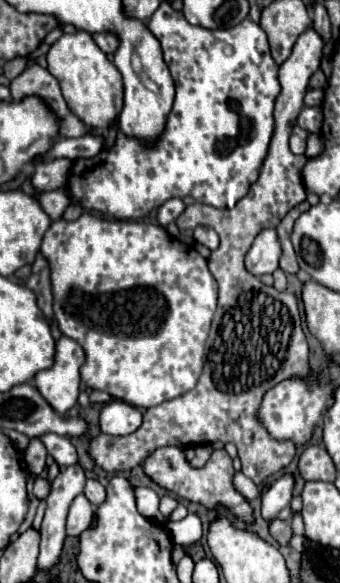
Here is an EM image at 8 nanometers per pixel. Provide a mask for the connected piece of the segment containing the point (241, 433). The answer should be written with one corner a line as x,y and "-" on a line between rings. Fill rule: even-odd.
310,26
296,40
292,54
284,64
280,64
280,86
282,92
276,98
274,108
274,136
270,142
268,156
262,164
260,178
252,184
248,196
244,196
236,208
218,210
206,204
190,204
178,216
176,226
212,226
220,236
220,246
210,254
210,272
220,286
218,310
212,320
210,336
206,340
206,362
204,372
190,392
152,406
144,412
142,426
130,436
110,436
100,434
90,442
90,454
94,462
106,472
122,472
140,466
148,452
158,446
178,446
186,448
192,444
212,444
212,442
232,442
238,448
238,458
242,462
242,472
254,482
262,484
268,476
286,468
296,446
288,442
276,442
260,428
256,420
256,408
260,406
260,396
272,384
288,376
308,374
308,344
302,332
298,298
292,292
278,292
272,286
264,286
258,276
250,274
244,266
244,256
252,246
254,238
262,228
276,228
280,220
300,202
306,200
306,190
302,184
302,168
306,156
294,156
288,148
288,138
296,116
304,108
304,96
312,74
320,68
324,38

